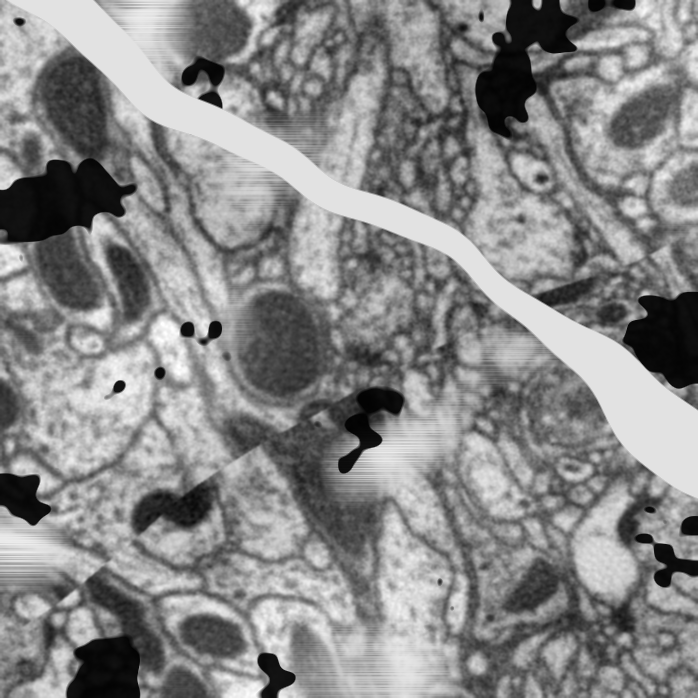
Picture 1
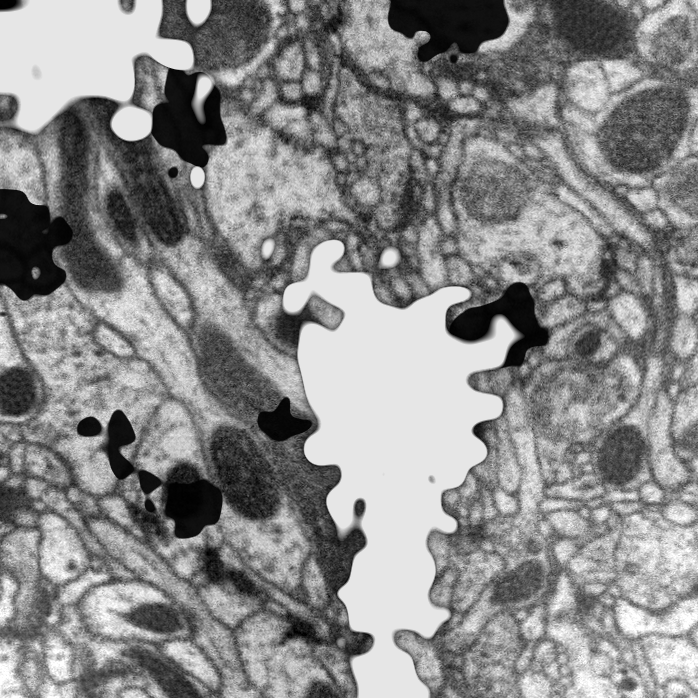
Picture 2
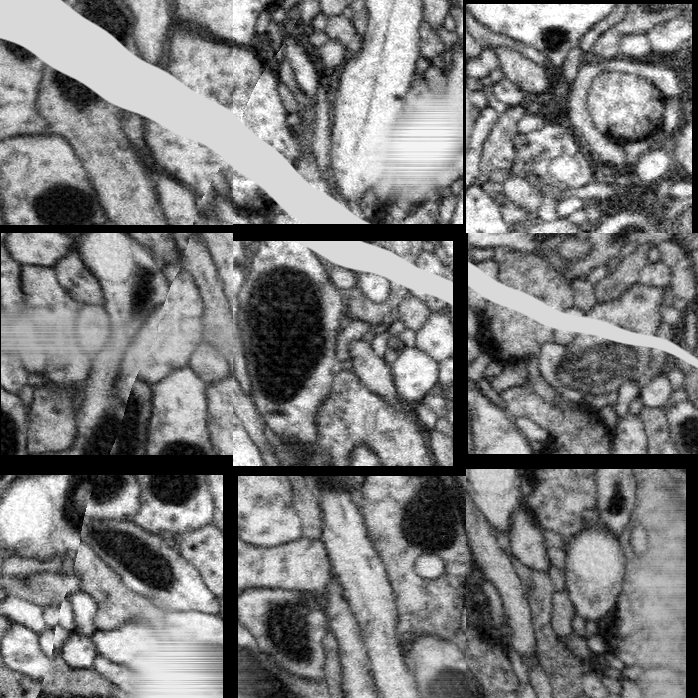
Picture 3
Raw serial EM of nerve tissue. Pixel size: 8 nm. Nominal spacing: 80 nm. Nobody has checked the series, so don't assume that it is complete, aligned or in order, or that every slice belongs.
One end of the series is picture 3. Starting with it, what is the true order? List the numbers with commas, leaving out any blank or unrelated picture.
3, 1, 2

